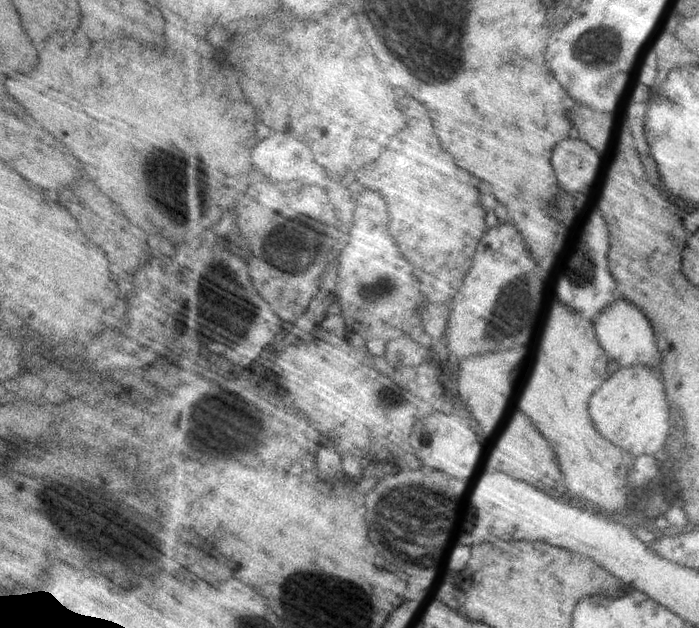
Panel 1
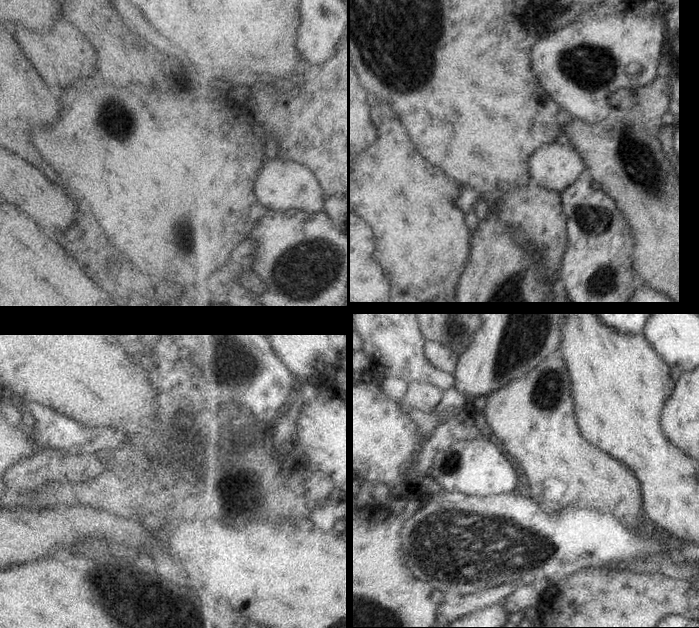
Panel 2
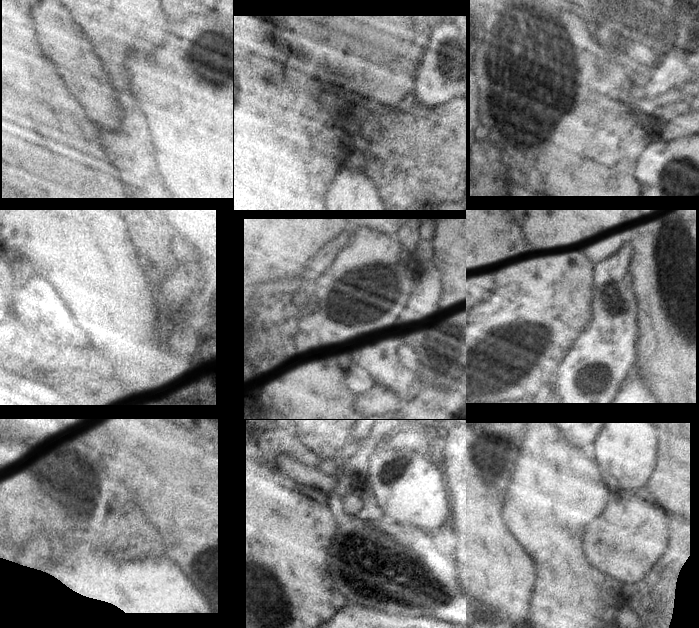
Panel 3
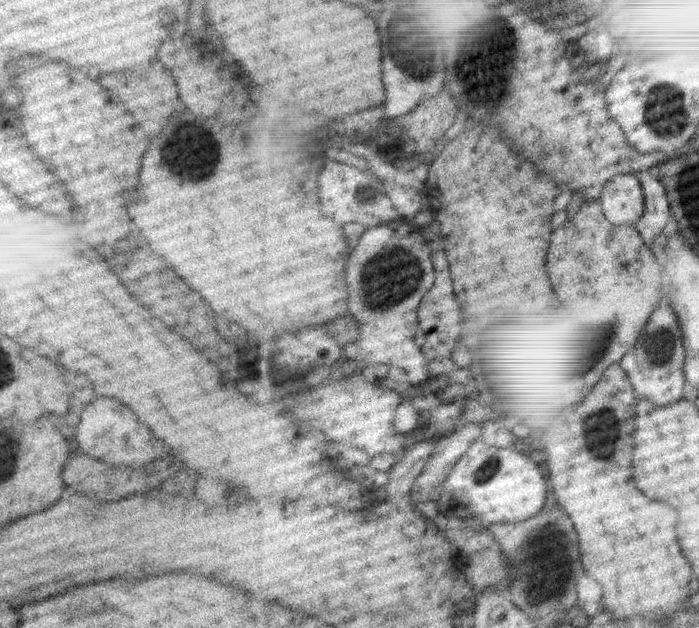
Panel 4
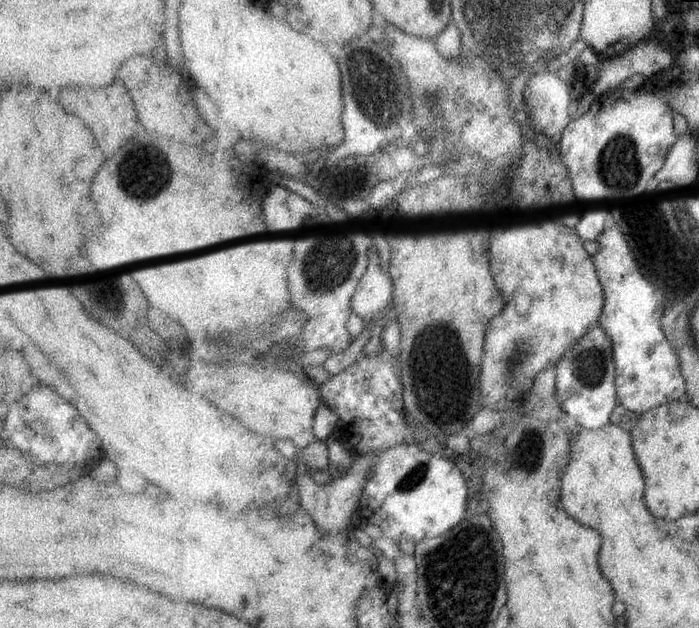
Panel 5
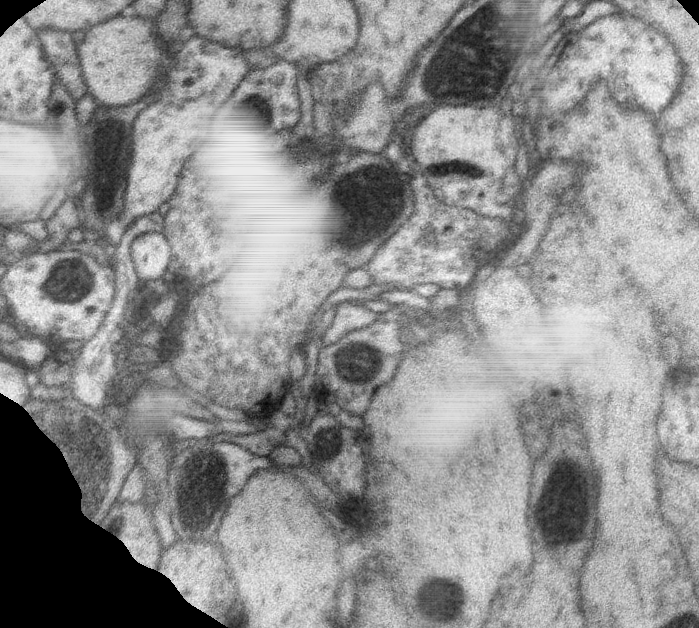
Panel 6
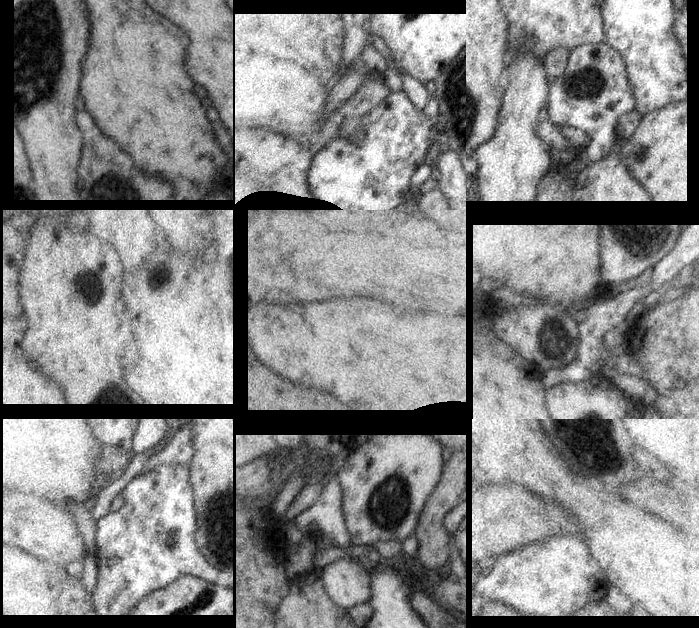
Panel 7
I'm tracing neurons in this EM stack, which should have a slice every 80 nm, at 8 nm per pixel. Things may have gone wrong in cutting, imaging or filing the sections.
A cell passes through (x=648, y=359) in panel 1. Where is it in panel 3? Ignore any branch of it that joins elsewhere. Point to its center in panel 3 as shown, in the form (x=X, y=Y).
(x=629, y=450)

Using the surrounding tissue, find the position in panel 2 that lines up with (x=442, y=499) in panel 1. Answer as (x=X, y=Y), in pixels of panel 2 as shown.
(x=474, y=520)

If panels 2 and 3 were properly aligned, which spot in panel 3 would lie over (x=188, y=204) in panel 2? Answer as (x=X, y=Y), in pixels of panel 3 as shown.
(x=257, y=197)

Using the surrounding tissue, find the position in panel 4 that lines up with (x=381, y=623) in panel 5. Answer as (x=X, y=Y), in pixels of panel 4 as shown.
(x=462, y=611)

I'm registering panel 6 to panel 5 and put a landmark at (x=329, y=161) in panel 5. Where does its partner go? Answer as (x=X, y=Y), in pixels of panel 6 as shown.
(x=280, y=469)

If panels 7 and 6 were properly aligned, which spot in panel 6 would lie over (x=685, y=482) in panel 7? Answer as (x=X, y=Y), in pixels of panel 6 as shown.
(x=522, y=395)

